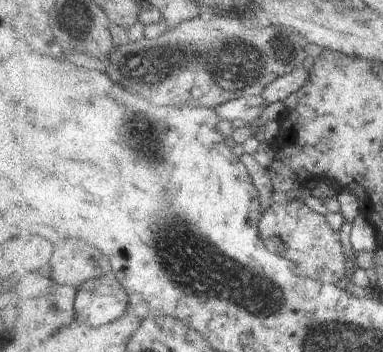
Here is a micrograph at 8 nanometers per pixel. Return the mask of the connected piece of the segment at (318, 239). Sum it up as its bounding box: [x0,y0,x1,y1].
[261,199,348,283]

